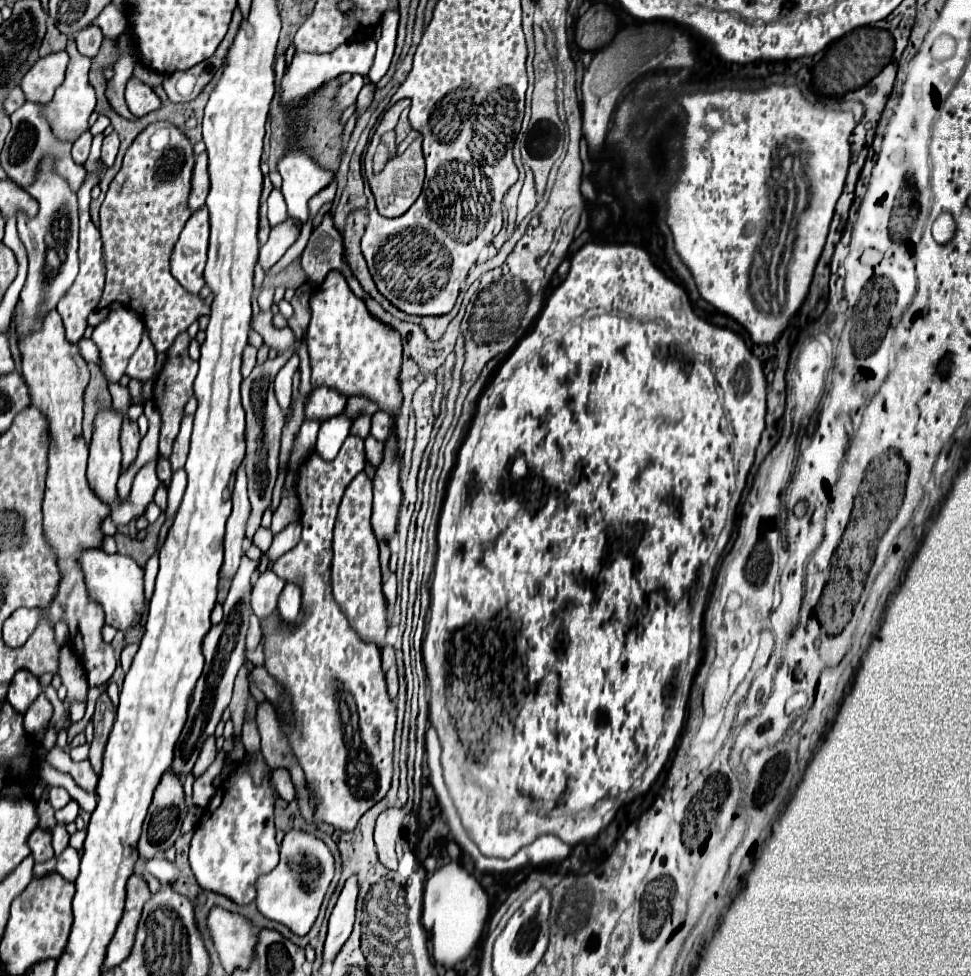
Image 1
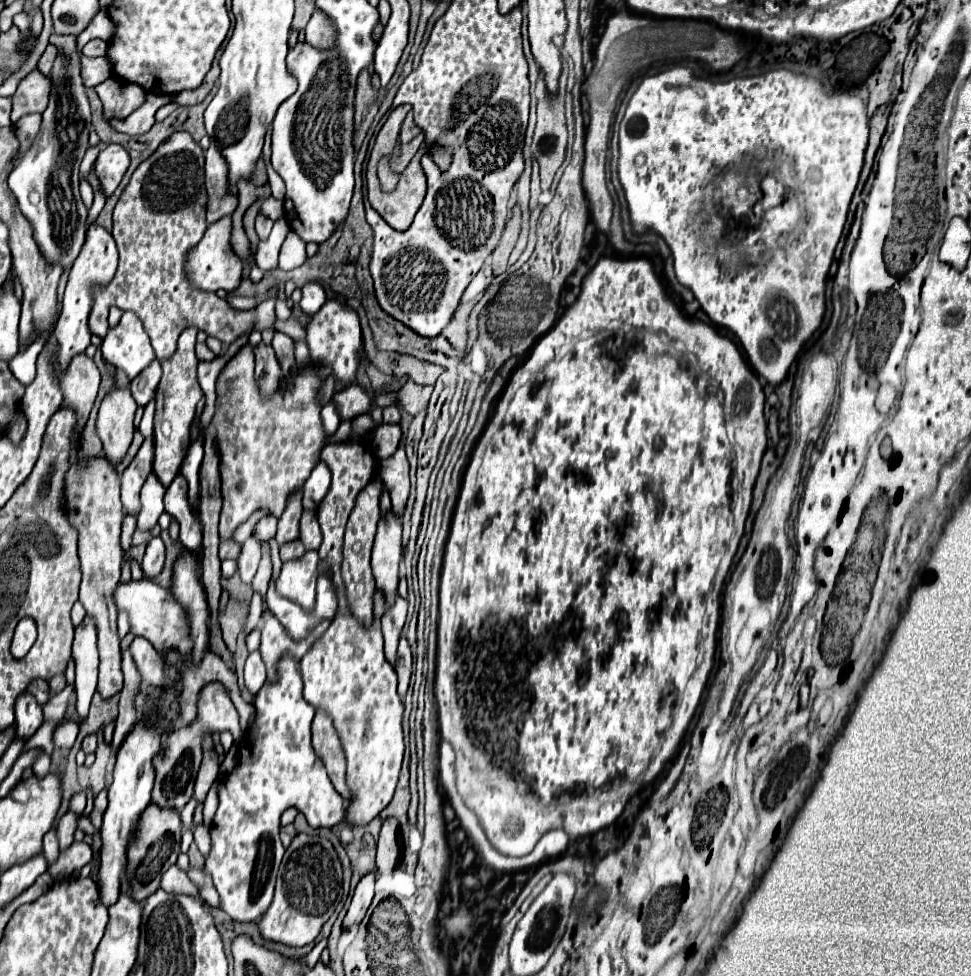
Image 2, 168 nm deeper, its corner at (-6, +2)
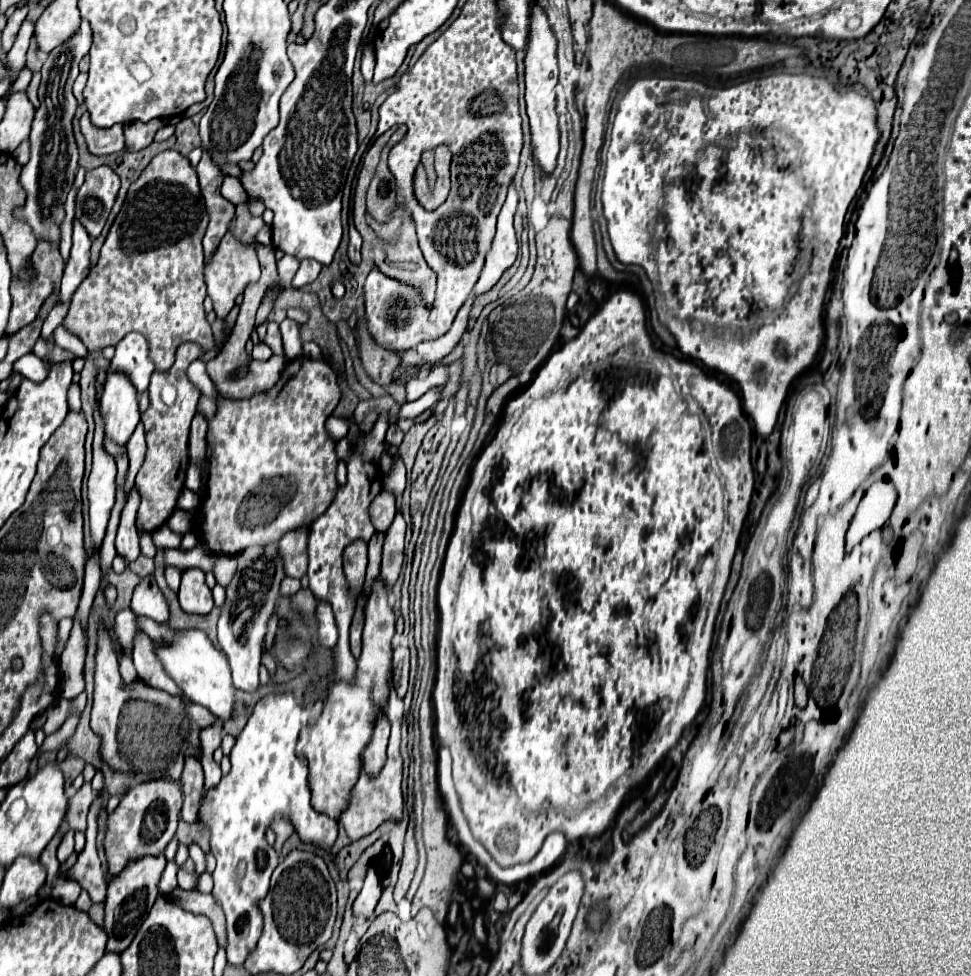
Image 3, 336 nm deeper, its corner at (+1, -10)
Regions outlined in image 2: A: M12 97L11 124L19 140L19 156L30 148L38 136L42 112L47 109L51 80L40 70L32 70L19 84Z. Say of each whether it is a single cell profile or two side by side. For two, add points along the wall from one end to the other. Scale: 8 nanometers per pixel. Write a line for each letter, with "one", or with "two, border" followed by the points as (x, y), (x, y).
A: two, border (41, 114), (38, 112), (28, 113), (23, 115), (13, 125)

